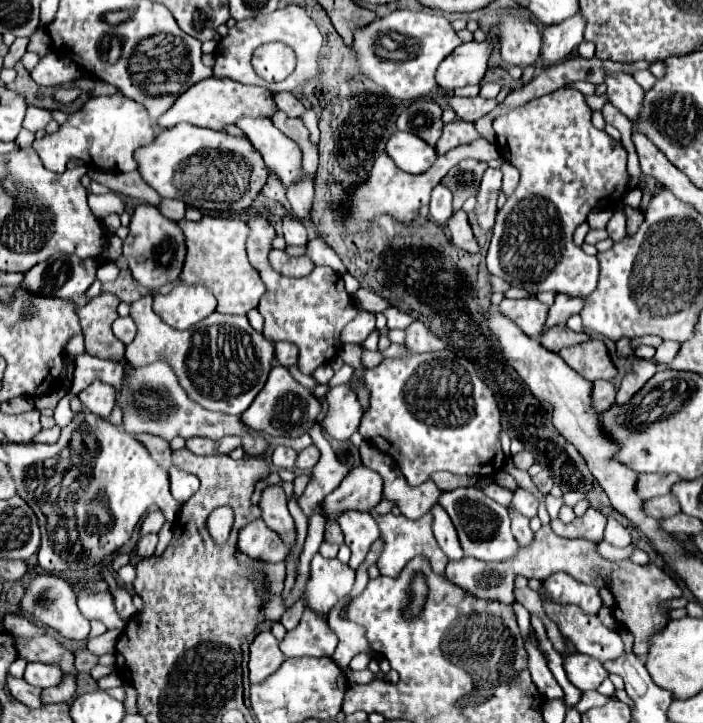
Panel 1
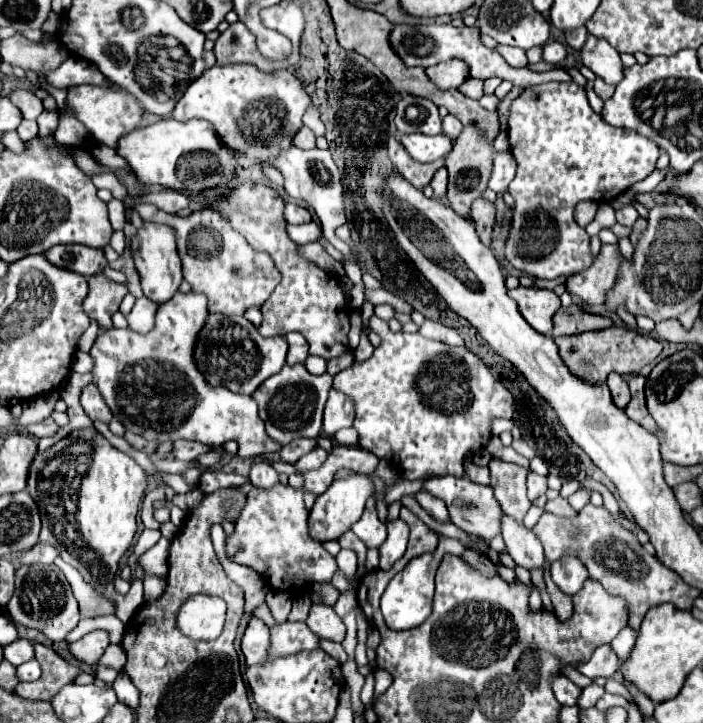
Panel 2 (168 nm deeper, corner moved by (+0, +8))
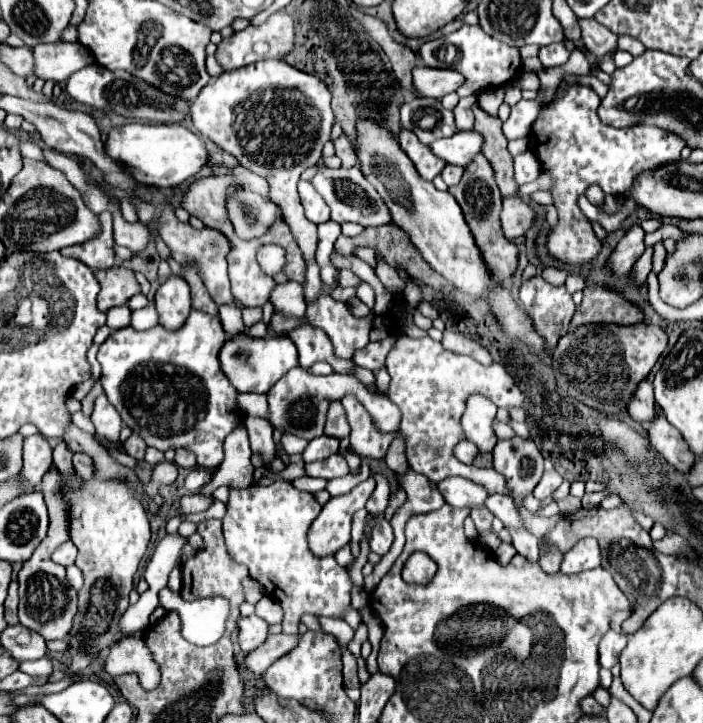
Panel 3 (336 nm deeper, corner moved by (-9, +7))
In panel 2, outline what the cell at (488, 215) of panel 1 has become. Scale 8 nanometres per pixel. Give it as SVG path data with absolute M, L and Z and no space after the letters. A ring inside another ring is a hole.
M499 152L493 162L493 172L489 180L489 188L493 188L497 194L503 194L509 182L513 180L517 172L517 162L513 160L511 152Z

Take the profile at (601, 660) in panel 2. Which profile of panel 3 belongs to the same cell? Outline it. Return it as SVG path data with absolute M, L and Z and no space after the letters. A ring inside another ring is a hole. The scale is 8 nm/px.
M608 631L600 641L600 665L604 669L612 669L614 665L618 665L624 647L626 647L626 637L622 637L616 631Z

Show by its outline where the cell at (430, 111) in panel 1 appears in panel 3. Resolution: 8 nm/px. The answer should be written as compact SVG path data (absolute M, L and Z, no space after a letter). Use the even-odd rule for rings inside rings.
M414 97L400 107L400 115L402 127L414 131L424 145L456 133L452 111L444 109L438 99Z

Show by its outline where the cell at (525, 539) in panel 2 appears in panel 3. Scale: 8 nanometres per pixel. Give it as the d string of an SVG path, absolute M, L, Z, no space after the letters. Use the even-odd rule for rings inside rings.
M490 495L490 501L486 501L486 507L494 513L494 517L498 517L508 529L526 529L524 519L520 517L514 501L510 501L510 497L506 495Z

